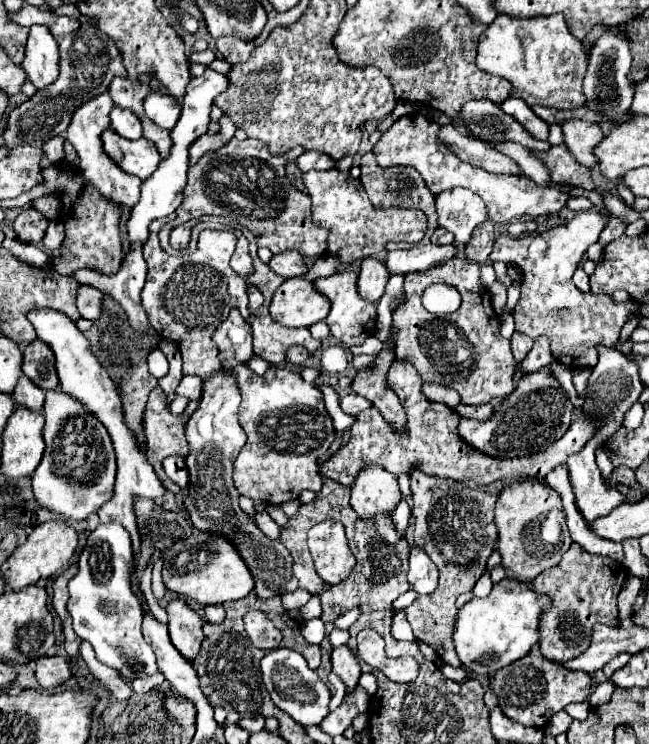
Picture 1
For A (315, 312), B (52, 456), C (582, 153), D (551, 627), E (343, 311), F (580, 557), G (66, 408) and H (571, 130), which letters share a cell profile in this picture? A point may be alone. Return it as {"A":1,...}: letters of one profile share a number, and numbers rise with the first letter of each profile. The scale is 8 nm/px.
{"A":1,"B":2,"C":3,"D":4,"E":5,"F":4,"G":2,"H":3}

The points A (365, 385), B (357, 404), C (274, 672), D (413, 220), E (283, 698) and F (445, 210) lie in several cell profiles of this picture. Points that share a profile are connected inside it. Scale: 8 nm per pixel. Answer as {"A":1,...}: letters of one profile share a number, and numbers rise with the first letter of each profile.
{"A":1,"B":2,"C":3,"D":4,"E":3,"F":5}

